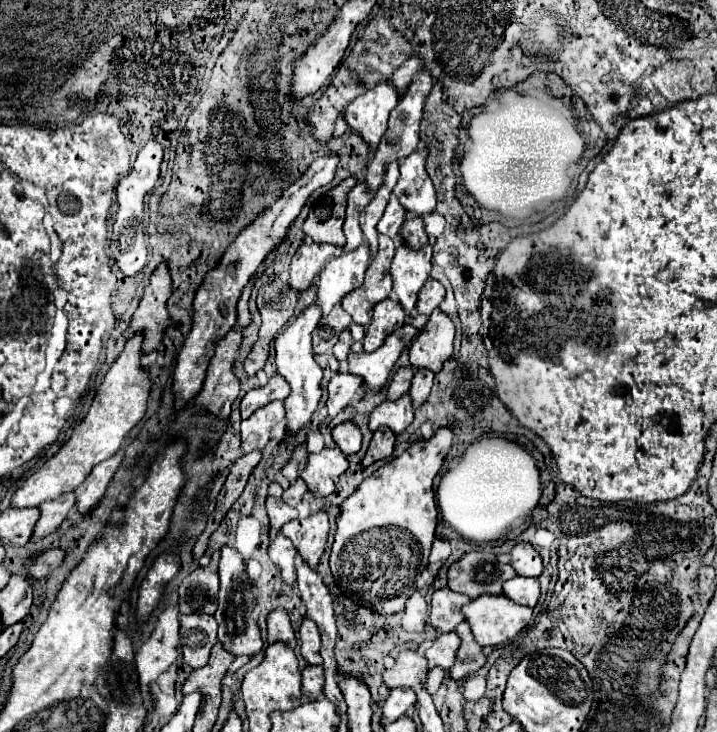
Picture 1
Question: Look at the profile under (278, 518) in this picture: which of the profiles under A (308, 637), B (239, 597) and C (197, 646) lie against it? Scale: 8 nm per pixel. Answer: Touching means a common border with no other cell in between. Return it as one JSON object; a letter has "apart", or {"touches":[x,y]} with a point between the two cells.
{"A":"apart","B":"apart","C":"apart"}

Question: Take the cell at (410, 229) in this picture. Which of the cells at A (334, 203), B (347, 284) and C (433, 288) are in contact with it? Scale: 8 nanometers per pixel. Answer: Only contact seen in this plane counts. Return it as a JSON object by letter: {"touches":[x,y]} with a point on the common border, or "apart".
{"A":"apart","B":"apart","C":"apart"}

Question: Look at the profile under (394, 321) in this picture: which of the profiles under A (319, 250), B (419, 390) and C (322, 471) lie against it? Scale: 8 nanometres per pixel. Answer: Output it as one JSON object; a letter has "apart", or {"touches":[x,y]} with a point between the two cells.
{"A":"apart","B":"apart","C":"apart"}

